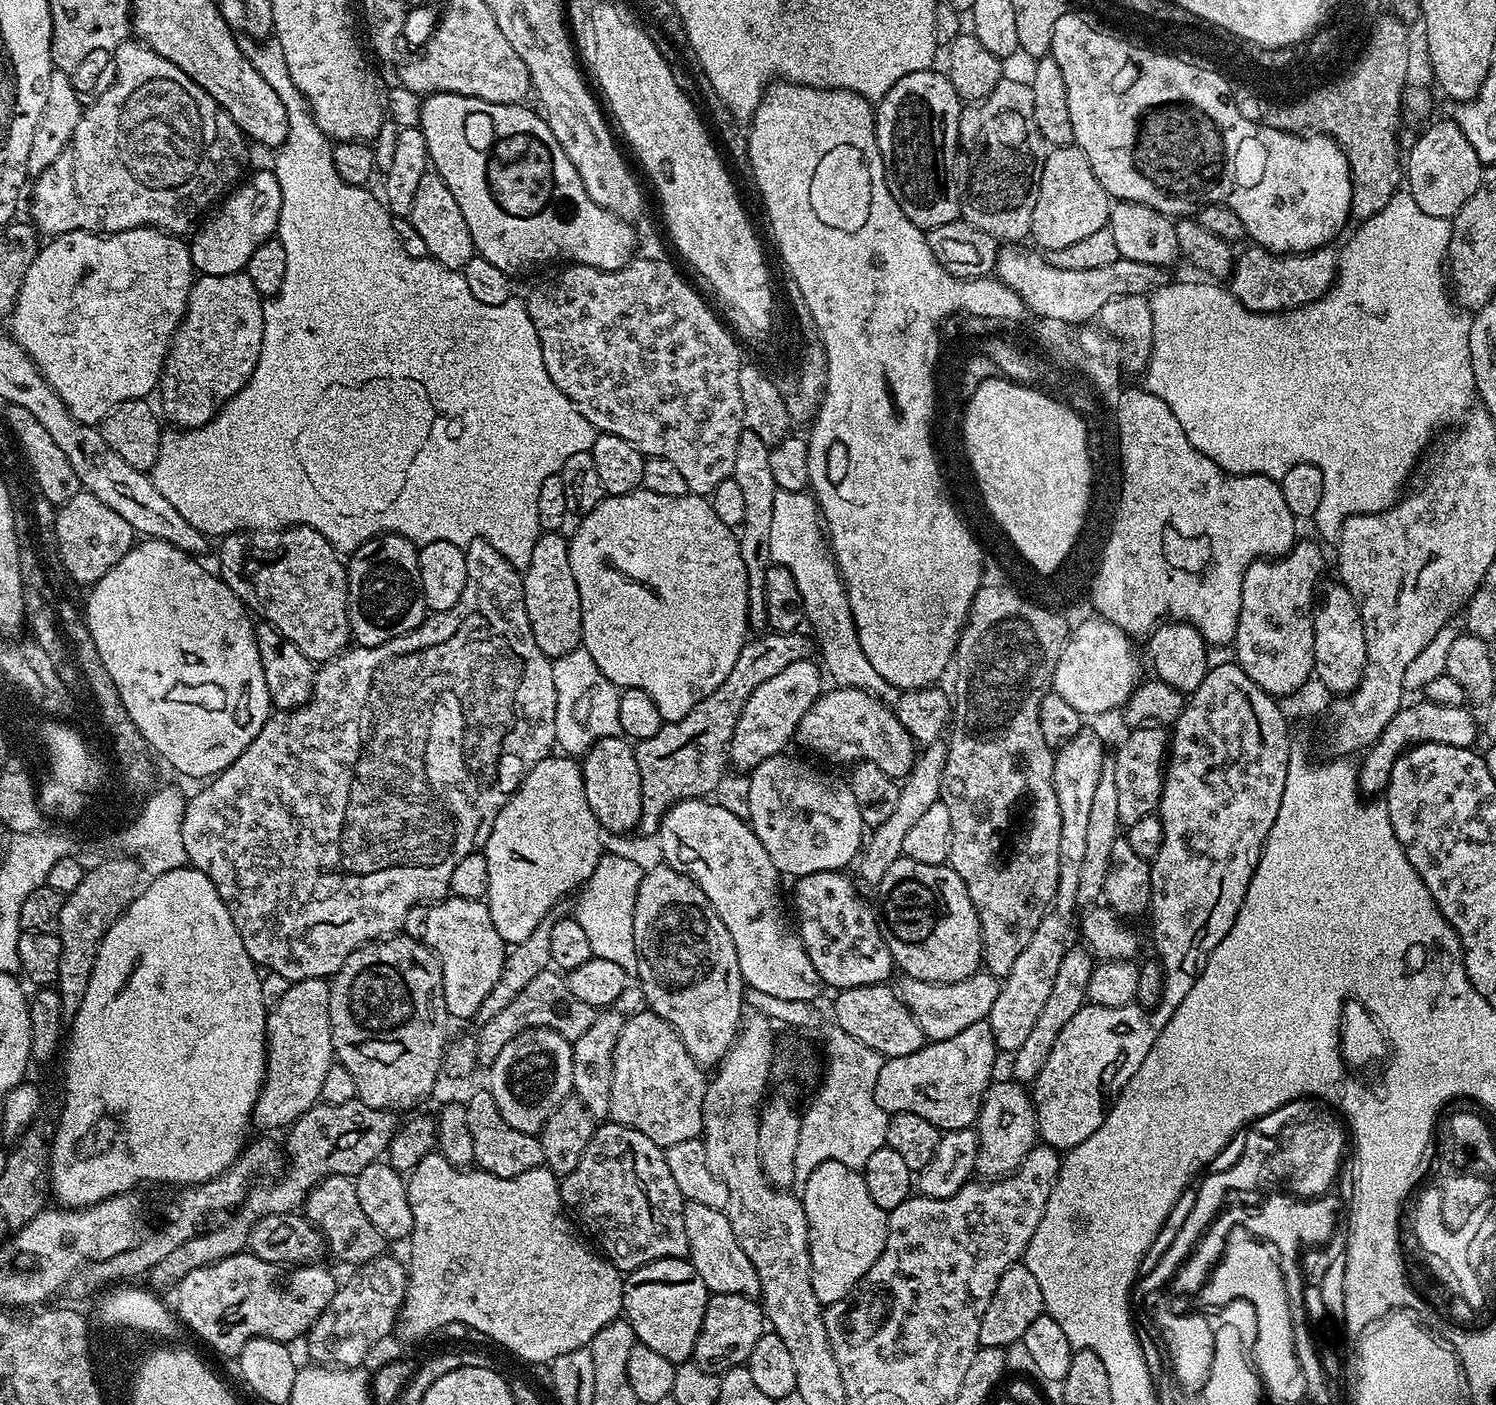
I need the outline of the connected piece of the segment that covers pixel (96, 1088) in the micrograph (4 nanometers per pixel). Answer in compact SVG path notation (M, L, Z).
M185 866L162 873L160 876L151 877L143 885L142 891L128 905L128 909L117 918L114 926L110 926L106 938L102 938L102 942L98 946L94 970L90 974L90 986L86 986L86 998L82 998L82 1006L78 1010L75 1020L71 1021L70 1024L70 1035L66 1040L66 1052L68 1048L68 1081L64 1084L64 1109L60 1112L60 1124L58 1120L58 1127L55 1129L50 1141L50 1192L52 1196L53 1194L56 1195L55 1203L57 1205L65 1208L90 1208L93 1204L118 1195L119 1192L133 1191L137 1187L135 1184L140 1184L143 1180L185 1180L183 1183L188 1186L202 1184L205 1180L215 1180L235 1160L241 1159L246 1147L244 1127L249 1127L250 1117L260 1093L260 1085L263 1084L266 1075L266 1029L268 1018L266 1015L266 1003L264 1004L264 992L260 989L259 974L261 975L258 971L258 965L250 958L250 954L246 954L246 946L242 946L242 938L238 934L234 922L218 894L218 890L214 890L214 882L210 882L210 878L206 878L206 874L202 874L197 868Z

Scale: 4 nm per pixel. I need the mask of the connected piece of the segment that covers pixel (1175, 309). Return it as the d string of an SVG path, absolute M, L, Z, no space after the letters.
M1397 190L1378 214L1363 221L1359 227L1349 238L1348 245L1339 249L1336 281L1328 289L1328 293L1319 296L1314 302L1302 305L1301 308L1289 308L1287 312L1252 312L1242 306L1242 302L1238 302L1227 287L1219 288L1216 285L1219 283L1216 282L1195 284L1192 280L1162 286L1152 293L1148 300L1154 334L1152 357L1148 359L1146 375L1143 377L1145 380L1142 380L1143 387L1147 388L1150 394L1162 398L1166 406L1170 406L1170 411L1174 413L1174 418L1178 418L1182 430L1186 430L1190 446L1202 450L1202 454L1206 454L1206 458L1210 458L1210 462L1217 464L1223 472L1231 472L1233 476L1269 476L1271 480L1278 482L1286 474L1286 470L1290 470L1290 466L1318 466L1318 470L1322 470L1322 502L1318 502L1314 523L1320 531L1319 539L1329 542L1339 537L1349 516L1381 512L1396 503L1405 491L1404 483L1407 482L1416 459L1423 454L1428 443L1433 443L1432 431L1443 424L1452 426L1463 421L1476 392L1470 362L1472 321L1469 313L1454 303L1446 283L1446 257L1452 241L1451 223L1445 217L1431 216L1426 214L1426 210L1418 210L1418 202L1414 202L1408 191Z

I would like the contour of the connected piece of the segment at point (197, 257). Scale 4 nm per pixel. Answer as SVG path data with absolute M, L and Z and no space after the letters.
M275 171L256 172L246 180L227 193L226 199L219 205L220 213L190 240L192 266L197 273L221 276L245 271L250 254L254 254L254 250L265 240L271 240L277 235L282 192Z

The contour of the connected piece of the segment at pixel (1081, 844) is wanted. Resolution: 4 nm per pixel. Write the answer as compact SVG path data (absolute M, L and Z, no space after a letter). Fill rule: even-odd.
M1081 730L1075 736L1063 741L1055 753L1054 790L1058 794L1058 810L1062 818L1062 830L1058 842L1058 886L1052 899L1052 905L1046 910L1038 930L1030 937L1030 942L1018 954L1014 966L1010 966L1007 976L1003 977L998 998L990 1010L987 1022L996 1039L997 1049L1015 1054L1026 1042L1046 998L1050 998L1050 989L1058 975L1058 966L1069 947L1068 935L1074 932L1074 921L1078 909L1078 881L1082 875L1082 861L1086 851L1086 825L1090 819L1090 809L1094 790L1098 787L1098 778L1106 767L1104 744L1092 732ZM1072 919L1073 924L1072 924Z

